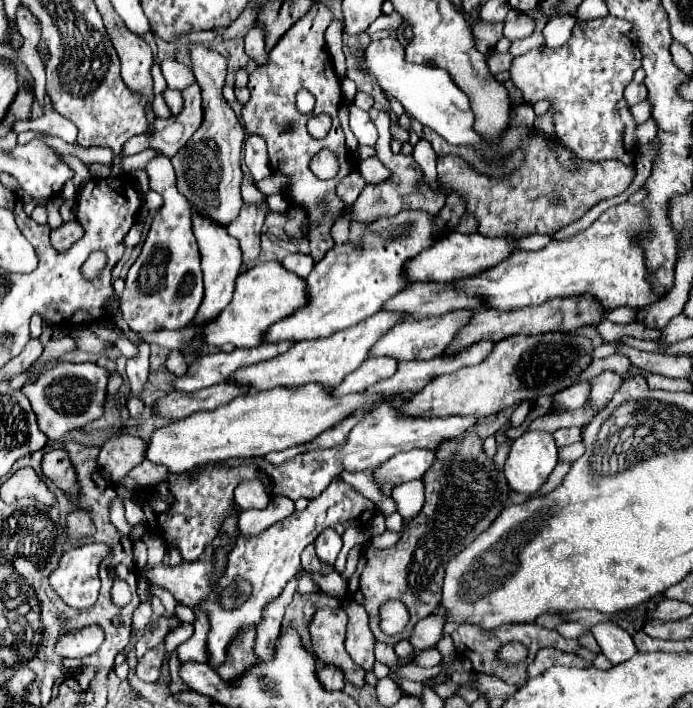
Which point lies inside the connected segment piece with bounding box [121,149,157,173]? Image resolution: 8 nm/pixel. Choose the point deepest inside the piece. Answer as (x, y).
(135, 162)

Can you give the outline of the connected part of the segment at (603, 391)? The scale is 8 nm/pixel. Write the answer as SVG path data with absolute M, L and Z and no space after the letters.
M603 371L597 379L591 381L591 397L589 397L589 401L591 401L595 407L603 409L603 407L607 405L607 401L613 397L613 393L617 391L617 387L621 385L619 381L621 381L621 379L619 379L617 373L613 373L613 371Z

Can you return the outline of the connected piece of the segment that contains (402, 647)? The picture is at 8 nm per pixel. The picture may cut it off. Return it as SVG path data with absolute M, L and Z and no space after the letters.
M399 641L395 645L395 653L401 657L401 659L407 659L407 661L415 661L417 659L417 651L415 647L409 643L409 641Z

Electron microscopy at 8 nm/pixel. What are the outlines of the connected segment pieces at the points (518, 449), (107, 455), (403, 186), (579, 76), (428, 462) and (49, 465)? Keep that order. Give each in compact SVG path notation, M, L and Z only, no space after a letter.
M527 431L511 443L505 459L505 479L517 493L535 493L557 465L557 445L547 431Z
M119 435L107 441L99 453L99 471L107 481L115 483L127 475L127 471L145 459L147 441L133 435Z
M371 109L369 115L371 115L371 119L373 119L377 131L379 131L379 139L377 139L377 145L375 145L377 159L381 163L385 163L385 167L391 171L391 175L385 181L375 183L375 185L367 185L361 191L359 199L353 203L353 219L355 221L369 223L375 217L391 217L391 215L399 213L399 209L423 209L423 211L429 211L429 213L437 215L443 209L449 191L439 181L437 181L439 189L431 189L431 185L425 181L423 169L415 163L413 157L393 155L389 151L389 115L387 113L377 111L377 109Z
M616 17L577 22L565 45L557 49L537 47L511 63L511 79L523 91L527 103L553 99L555 135L575 149L581 159L619 159L633 165L639 153L639 147L635 147L637 123L623 99L623 91L641 67L643 55L637 43L629 39L629 31L631 25Z
M411 449L405 453L397 453L377 469L373 469L373 479L377 483L393 483L401 485L413 479L421 479L423 473L431 469L435 461L435 451L431 449Z
M53 449L45 453L43 457L43 473L49 477L57 487L75 493L77 491L77 481L75 481L75 471L69 463L69 457L63 449Z

